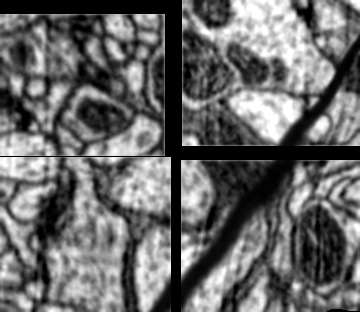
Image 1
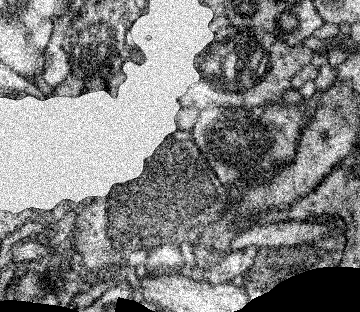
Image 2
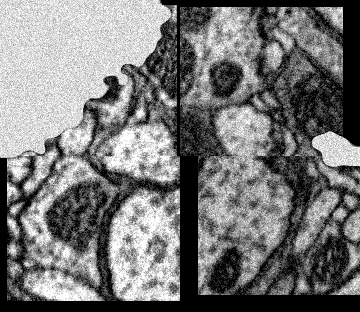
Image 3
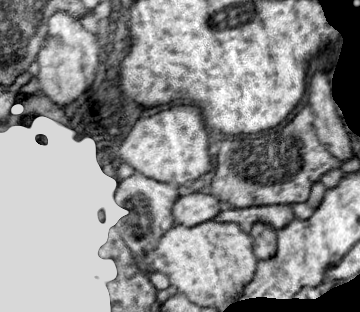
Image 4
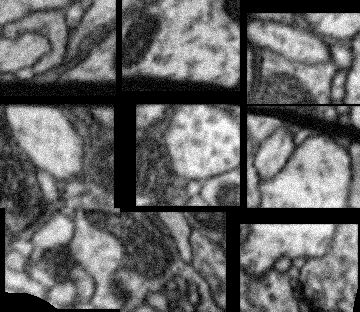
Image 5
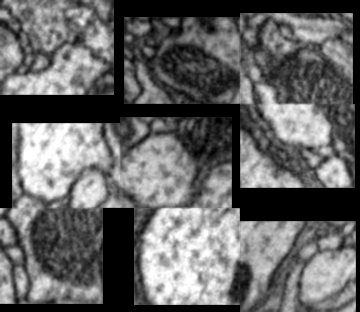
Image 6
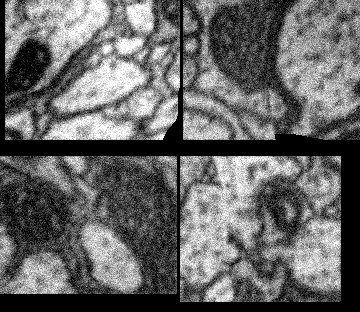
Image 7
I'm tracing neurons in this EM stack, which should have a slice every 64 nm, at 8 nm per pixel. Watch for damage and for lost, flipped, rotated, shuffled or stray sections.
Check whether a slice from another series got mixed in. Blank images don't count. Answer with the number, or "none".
2

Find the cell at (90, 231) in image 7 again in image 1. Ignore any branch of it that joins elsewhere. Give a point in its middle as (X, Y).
(276, 116)

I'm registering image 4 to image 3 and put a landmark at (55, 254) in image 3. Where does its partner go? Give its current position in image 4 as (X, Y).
(312, 158)

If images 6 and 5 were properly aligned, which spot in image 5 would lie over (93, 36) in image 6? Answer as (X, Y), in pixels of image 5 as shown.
(218, 276)

